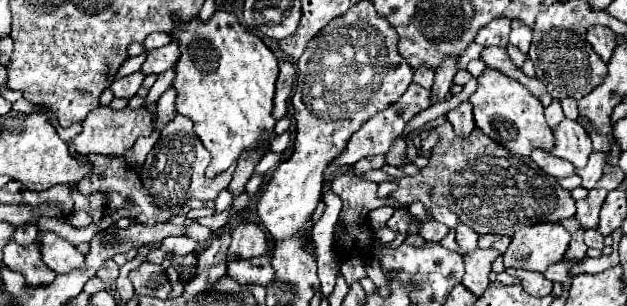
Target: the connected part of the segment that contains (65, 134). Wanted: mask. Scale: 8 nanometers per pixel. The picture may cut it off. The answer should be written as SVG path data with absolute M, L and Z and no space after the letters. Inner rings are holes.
M38 104L37 108L43 110L44 113L48 115L48 117L51 119L51 123L52 123L53 127L55 128L55 130L57 131L58 135L65 142L72 141L76 137L76 135L82 131L82 122L77 122L77 123L75 123L75 125L71 125L70 127L65 128L65 129L62 128L57 123L57 118L53 114L53 112L51 112L51 110L49 108L43 107L43 106L44 105L42 105L42 104Z

